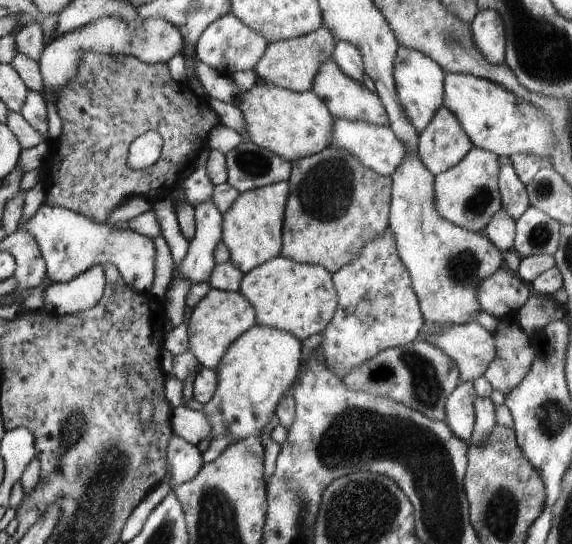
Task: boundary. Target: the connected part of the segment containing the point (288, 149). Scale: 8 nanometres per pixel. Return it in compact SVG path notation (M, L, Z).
M257 83L239 99L245 135L256 145L292 163L320 153L331 145L333 115L314 92L296 93L268 83Z

